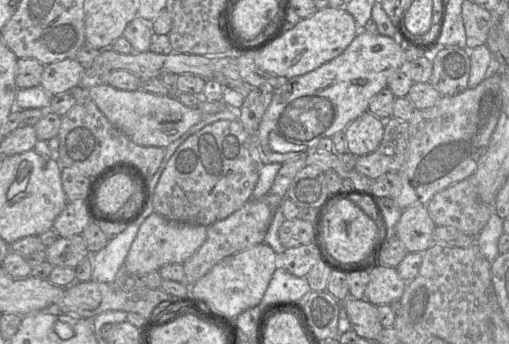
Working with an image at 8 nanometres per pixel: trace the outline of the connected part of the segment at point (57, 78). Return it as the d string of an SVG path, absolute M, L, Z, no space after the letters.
M73 58L45 65L40 86L50 94L66 92L80 85L86 66Z

